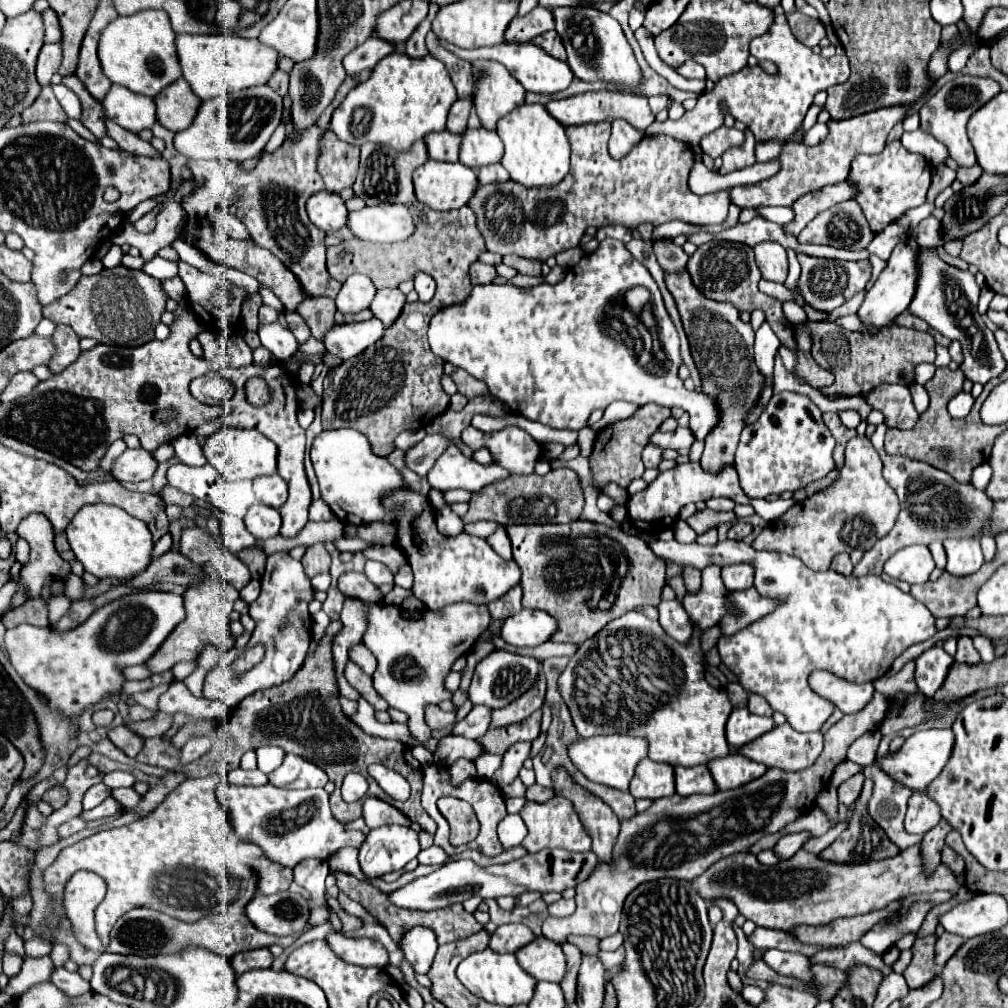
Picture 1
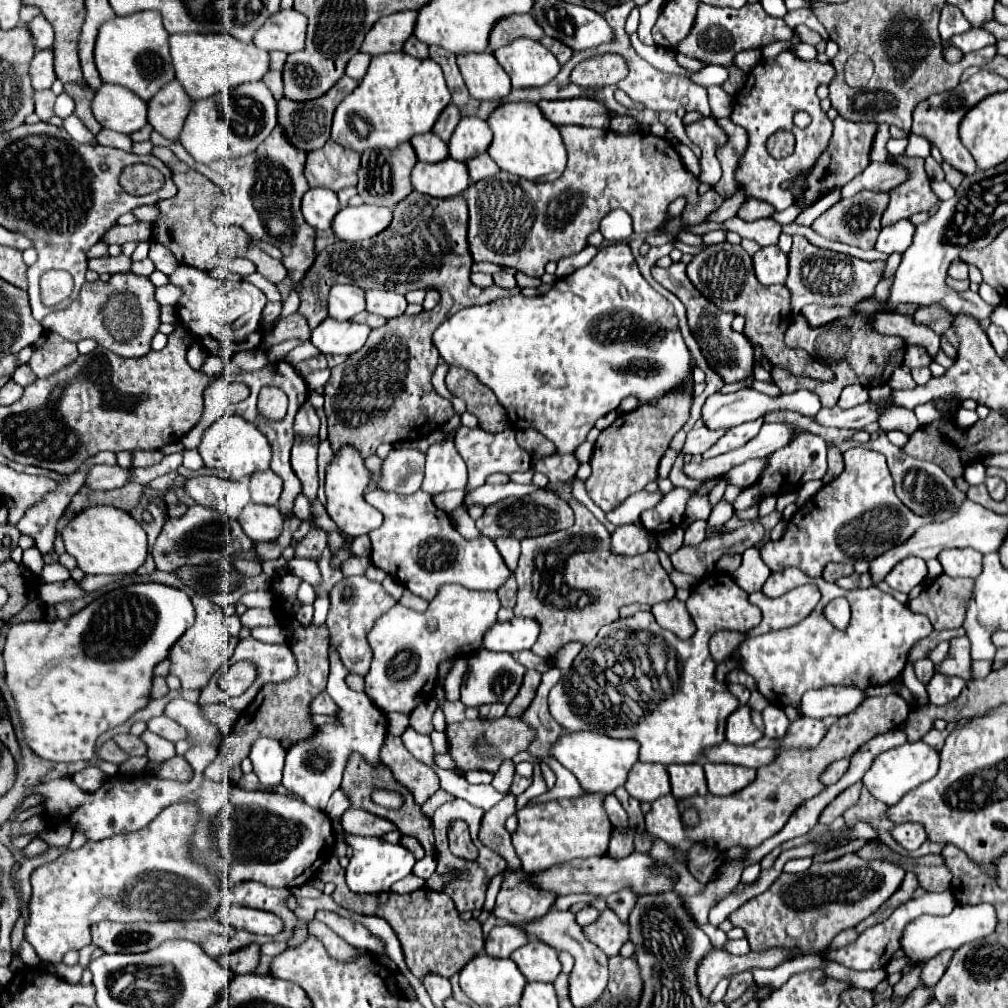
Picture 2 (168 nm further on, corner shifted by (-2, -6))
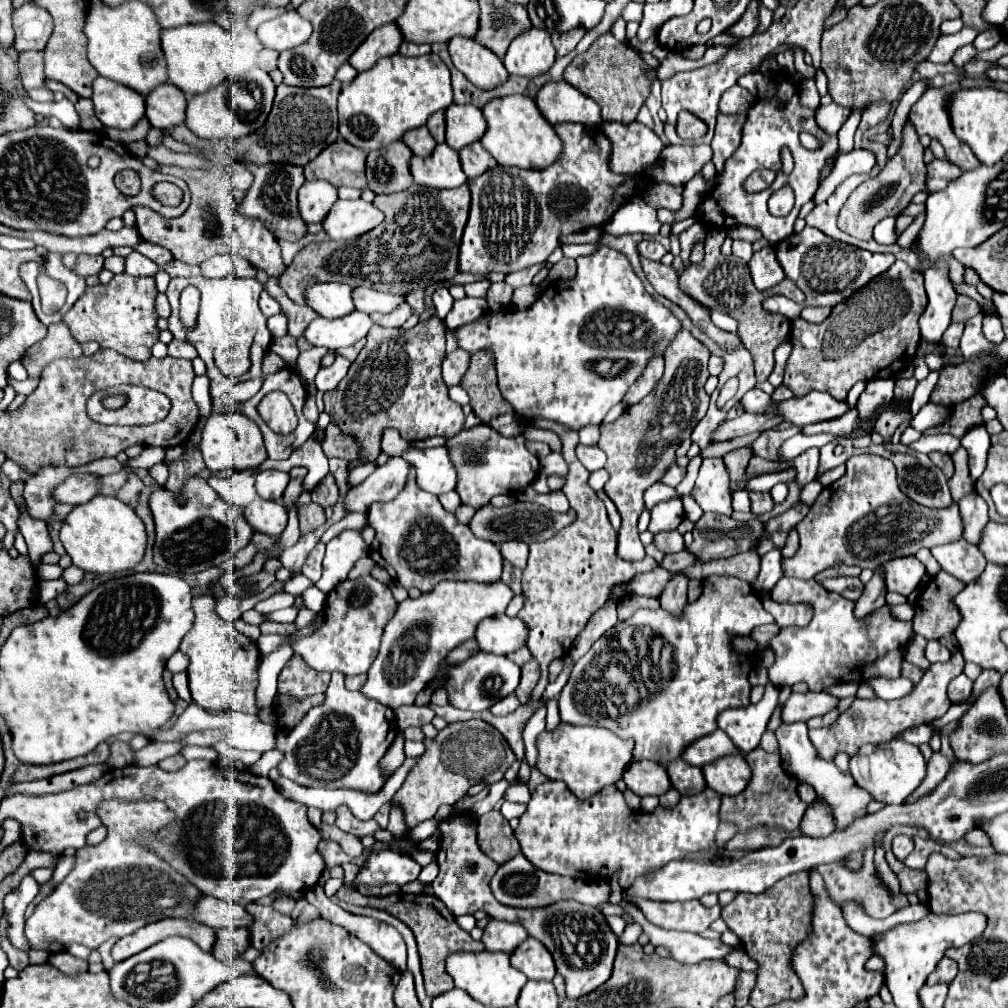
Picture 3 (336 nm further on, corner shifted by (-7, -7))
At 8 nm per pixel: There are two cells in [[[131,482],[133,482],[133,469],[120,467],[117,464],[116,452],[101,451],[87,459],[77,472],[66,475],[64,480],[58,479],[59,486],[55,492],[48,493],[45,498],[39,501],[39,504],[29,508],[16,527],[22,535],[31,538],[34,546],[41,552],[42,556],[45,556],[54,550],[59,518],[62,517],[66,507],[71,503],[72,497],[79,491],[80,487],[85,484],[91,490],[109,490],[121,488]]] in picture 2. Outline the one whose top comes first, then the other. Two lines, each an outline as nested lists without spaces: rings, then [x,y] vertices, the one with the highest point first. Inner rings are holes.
[[[101,451],[97,455],[90,457],[81,465],[81,468],[70,475],[66,475],[64,480],[58,479],[59,486],[55,492],[48,493],[45,498],[39,501],[39,504],[33,505],[21,517],[16,527],[22,535],[26,535],[32,539],[34,546],[41,552],[42,556],[54,550],[54,542],[57,536],[57,524],[59,518],[66,511],[66,507],[71,503],[72,497],[79,491],[79,488],[86,484],[86,477],[89,474],[91,467],[95,465],[106,464],[116,465],[117,455],[113,451]]]
[[[100,464],[91,467],[86,477],[86,486],[91,490],[109,490],[121,488],[133,482],[133,469],[120,465]]]

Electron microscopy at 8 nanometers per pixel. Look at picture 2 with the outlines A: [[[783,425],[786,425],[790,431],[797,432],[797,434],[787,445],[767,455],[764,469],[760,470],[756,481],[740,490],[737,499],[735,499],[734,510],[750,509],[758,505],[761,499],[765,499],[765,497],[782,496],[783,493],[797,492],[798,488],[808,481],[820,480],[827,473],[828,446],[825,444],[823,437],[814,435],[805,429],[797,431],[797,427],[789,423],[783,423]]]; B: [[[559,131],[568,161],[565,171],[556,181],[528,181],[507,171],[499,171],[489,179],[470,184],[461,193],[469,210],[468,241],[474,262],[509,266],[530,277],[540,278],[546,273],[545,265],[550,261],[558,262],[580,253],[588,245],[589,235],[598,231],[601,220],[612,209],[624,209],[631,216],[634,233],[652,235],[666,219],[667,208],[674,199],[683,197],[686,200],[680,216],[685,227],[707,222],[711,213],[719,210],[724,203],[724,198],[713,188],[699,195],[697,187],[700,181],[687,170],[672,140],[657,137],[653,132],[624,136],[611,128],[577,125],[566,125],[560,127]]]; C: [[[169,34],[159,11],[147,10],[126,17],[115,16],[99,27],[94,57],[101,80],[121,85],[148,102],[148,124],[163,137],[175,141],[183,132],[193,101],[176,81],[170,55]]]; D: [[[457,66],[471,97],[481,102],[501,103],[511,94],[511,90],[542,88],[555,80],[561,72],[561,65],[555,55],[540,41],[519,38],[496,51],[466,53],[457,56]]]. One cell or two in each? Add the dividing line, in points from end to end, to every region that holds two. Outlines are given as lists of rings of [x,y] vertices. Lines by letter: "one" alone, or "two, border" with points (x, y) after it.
A: one
B: one
C: two, border (175, 80), (167, 82), (147, 101)
D: two, border (492, 51), (494, 58), (509, 77), (512, 89)

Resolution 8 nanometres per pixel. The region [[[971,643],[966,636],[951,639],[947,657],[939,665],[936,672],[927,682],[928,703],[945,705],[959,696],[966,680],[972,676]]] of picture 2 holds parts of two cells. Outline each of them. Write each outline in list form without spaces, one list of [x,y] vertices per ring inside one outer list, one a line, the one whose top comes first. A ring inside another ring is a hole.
[[[966,636],[951,639],[947,657],[939,665],[935,665],[936,672],[949,674],[968,680],[972,676],[971,643]]]
[[[935,672],[926,685],[929,695],[927,702],[934,705],[945,705],[954,697],[959,696],[959,693],[965,687],[965,683],[966,680],[962,677]]]

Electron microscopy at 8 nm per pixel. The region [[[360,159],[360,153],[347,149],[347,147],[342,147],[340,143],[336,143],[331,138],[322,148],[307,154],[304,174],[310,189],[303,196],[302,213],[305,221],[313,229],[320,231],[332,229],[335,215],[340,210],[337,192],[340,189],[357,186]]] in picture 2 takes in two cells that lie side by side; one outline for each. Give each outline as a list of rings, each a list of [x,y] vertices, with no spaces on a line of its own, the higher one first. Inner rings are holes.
[[[331,138],[315,152],[307,154],[305,178],[310,188],[340,191],[357,186],[361,154],[342,147]]]
[[[310,188],[303,196],[302,213],[305,221],[313,229],[327,231],[332,229],[335,215],[339,213],[337,192],[324,188]]]

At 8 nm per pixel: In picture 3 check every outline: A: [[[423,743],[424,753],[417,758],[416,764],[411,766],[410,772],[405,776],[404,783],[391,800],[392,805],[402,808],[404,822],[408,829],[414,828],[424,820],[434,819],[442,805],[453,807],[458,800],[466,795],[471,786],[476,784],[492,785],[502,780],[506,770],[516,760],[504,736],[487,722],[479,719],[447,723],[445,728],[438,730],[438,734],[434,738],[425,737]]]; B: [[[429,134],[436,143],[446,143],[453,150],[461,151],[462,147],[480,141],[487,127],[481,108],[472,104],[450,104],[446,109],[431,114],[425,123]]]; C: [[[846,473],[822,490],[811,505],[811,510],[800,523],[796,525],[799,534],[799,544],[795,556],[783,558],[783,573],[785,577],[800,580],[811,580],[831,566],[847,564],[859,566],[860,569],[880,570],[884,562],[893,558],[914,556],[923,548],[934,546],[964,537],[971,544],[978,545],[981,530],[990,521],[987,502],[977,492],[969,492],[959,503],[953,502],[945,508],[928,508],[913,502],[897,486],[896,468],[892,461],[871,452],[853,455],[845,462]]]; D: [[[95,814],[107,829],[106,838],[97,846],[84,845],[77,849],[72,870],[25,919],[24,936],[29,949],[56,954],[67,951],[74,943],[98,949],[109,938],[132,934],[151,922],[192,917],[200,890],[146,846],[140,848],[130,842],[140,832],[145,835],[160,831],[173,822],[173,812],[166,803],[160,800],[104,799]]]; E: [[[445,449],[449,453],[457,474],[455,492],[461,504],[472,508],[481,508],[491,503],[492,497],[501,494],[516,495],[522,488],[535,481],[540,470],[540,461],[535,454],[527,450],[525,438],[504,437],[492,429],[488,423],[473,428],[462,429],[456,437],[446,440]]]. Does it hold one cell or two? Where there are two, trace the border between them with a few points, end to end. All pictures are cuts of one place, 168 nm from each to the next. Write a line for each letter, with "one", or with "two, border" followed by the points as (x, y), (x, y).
A: one
B: two, border (445, 109), (445, 126), (445, 142)
C: two, border (959, 503), (958, 506), (963, 525), (962, 536)
D: one
E: one

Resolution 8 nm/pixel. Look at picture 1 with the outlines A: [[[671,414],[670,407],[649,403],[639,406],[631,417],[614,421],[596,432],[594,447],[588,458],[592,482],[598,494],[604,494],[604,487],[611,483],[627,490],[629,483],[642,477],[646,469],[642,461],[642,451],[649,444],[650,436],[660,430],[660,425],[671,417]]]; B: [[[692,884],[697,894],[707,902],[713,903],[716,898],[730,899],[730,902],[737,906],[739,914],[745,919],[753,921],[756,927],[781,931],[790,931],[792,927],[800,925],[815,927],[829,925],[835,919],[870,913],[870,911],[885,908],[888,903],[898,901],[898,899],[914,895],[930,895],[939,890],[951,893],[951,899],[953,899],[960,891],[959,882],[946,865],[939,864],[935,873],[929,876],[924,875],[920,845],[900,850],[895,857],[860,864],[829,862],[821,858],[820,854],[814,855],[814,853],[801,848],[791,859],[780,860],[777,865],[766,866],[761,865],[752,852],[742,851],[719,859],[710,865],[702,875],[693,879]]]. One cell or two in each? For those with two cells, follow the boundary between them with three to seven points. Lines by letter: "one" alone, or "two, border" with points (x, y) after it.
A: one
B: one

